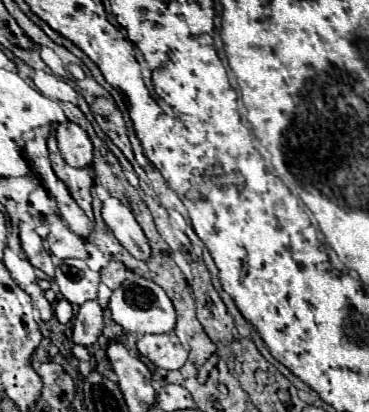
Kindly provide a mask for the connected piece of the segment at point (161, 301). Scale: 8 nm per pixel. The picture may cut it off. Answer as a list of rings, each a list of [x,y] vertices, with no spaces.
[[[144,277],[124,281],[122,287],[112,293],[108,307],[112,311],[112,319],[130,333],[138,333],[138,335],[172,333],[174,325],[176,325],[176,313],[174,313],[170,297],[166,295],[166,291],[160,285],[156,285],[154,281],[148,281]]]

